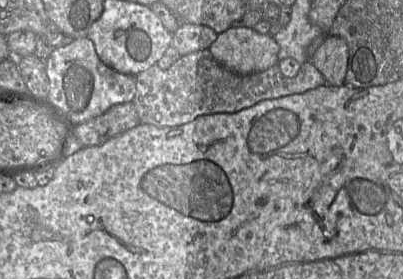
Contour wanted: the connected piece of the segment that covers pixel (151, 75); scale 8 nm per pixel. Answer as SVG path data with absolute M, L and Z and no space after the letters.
M209 49L183 55L166 70L154 64L145 71L137 74L135 81L136 93L132 102L140 122L162 127L180 126L193 121L201 115L239 112L263 100L302 94L306 91L327 85L324 76L310 61L302 64L298 74L291 79L282 75L278 64L262 72L242 75L220 65L214 59Z

